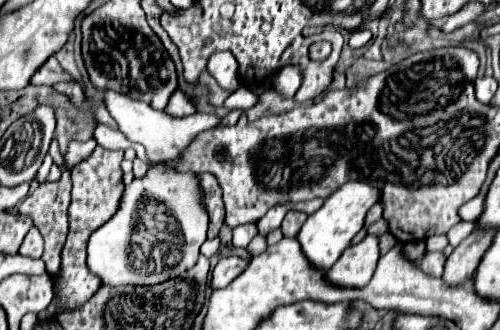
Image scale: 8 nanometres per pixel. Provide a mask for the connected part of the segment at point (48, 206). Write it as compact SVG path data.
M52 142L48 153L53 159L53 162L60 166L62 178L58 182L50 182L50 184L40 184L20 206L18 212L22 216L30 216L34 226L40 230L42 238L44 238L44 254L42 260L46 262L46 270L48 272L58 272L60 270L60 250L64 246L66 234L68 234L68 204L70 204L70 172L64 166L63 156L58 152L58 144Z

